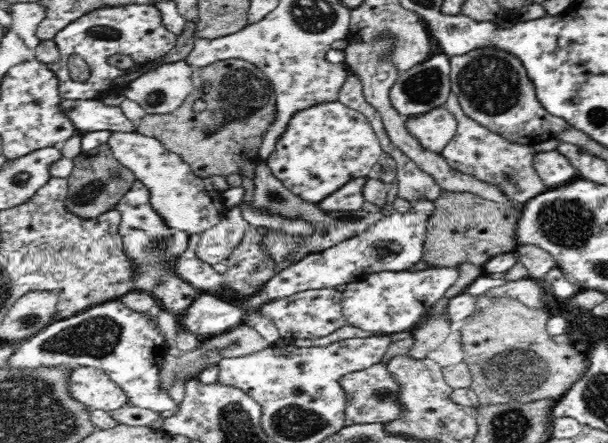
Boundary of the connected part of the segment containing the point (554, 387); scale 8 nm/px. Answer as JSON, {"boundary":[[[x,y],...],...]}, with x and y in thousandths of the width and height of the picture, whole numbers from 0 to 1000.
{"boundary":[[[822,670],[799,677],[783,704],[771,711],[753,736],[758,752],[762,815],[770,822],[776,844],[773,874],[785,887],[788,910],[819,914],[836,907],[865,910],[873,903],[921,898],[951,856],[957,856],[967,833],[967,815],[938,774],[916,774],[898,745],[905,707],[895,693],[875,698],[852,675]]]}

